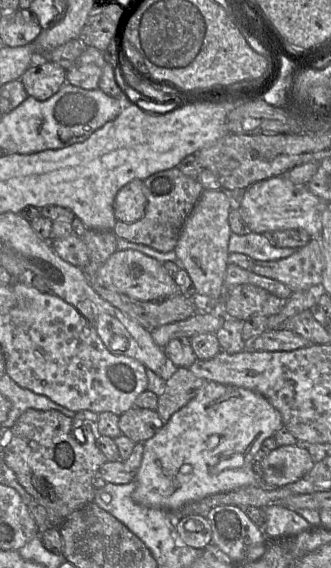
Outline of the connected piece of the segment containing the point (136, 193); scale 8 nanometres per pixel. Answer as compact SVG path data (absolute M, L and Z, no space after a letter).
M135 178L117 192L114 200L114 215L116 220L134 223L145 215L146 206L144 180Z

